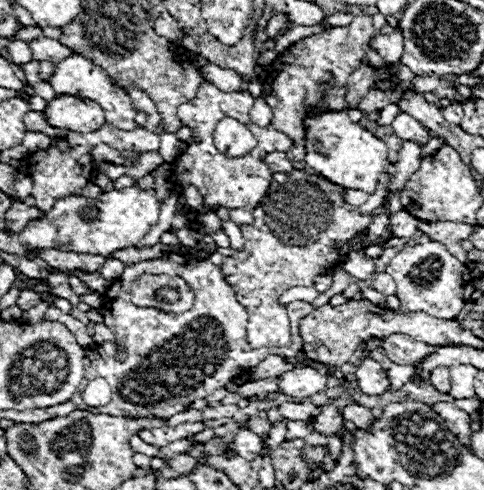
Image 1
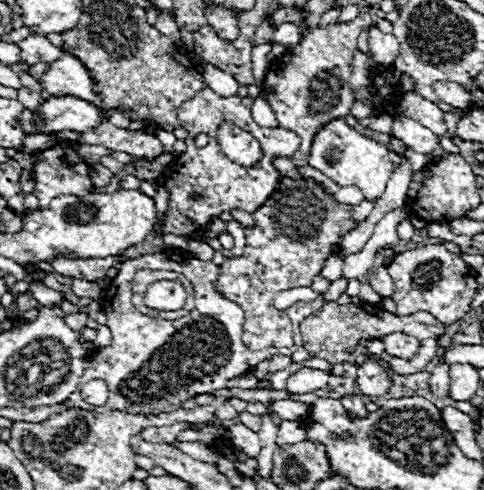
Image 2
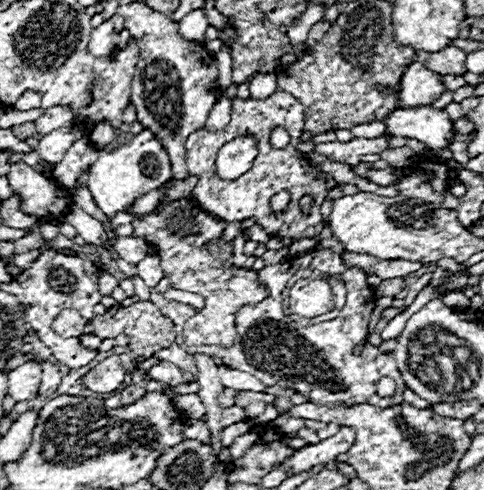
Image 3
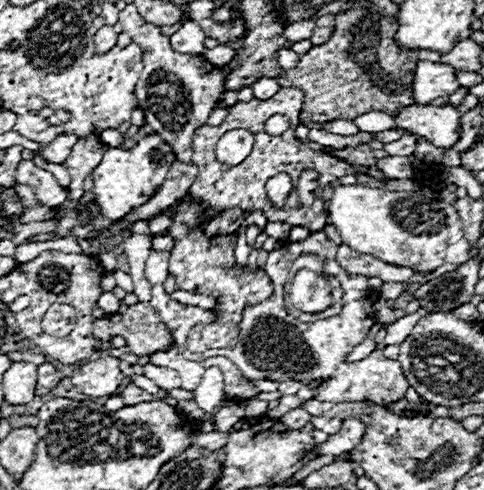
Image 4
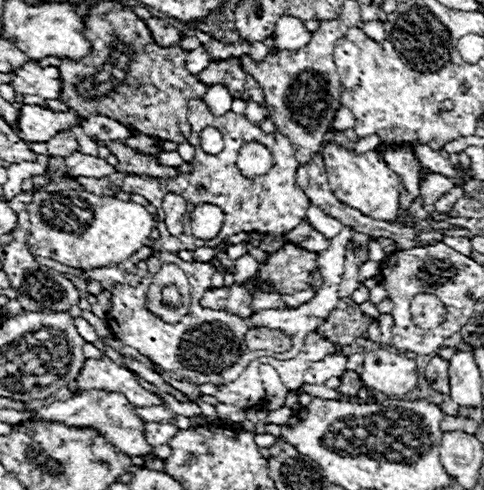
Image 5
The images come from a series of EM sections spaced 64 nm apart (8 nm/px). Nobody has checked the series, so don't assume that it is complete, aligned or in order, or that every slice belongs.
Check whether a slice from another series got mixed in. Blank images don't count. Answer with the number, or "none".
none

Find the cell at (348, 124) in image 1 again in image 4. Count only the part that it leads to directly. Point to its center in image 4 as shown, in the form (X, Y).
(126, 179)

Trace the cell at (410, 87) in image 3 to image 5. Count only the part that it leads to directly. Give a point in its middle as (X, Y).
(31, 79)

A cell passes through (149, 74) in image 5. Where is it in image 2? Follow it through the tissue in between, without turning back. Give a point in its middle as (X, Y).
(134, 67)

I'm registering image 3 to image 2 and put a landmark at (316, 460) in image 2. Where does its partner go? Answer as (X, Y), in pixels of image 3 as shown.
(163, 456)

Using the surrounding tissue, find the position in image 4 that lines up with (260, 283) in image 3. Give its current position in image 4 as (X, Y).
(263, 277)

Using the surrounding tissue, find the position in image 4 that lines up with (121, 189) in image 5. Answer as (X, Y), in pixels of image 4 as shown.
(365, 177)

